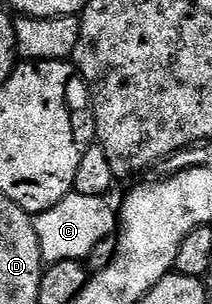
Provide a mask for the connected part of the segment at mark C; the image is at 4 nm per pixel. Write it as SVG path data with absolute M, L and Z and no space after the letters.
M75 192L67 194L54 208L35 215L36 235L42 248L45 263L79 262L87 259L94 252L94 247L102 244L102 240L113 237L118 230L120 202L115 197L84 196Z

